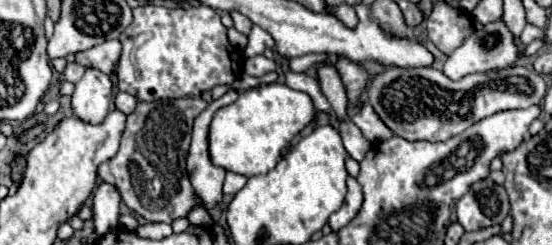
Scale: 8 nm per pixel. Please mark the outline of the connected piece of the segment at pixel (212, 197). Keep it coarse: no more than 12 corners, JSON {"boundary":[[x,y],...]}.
{"boundary":[[229,90],[193,124],[187,172],[199,206],[223,198],[225,170],[209,160],[209,124],[217,108],[237,100]]}

